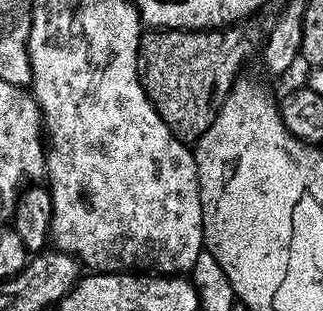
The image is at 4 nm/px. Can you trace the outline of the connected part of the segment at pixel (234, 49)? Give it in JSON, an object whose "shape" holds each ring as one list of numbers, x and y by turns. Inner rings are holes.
{"shape":[[234,25,216,31,153,29,142,38,141,83,165,124,172,129,173,136,182,143,196,145,207,129,215,125,229,94,242,78,245,62,262,50,266,32,249,26,253,25]]}

